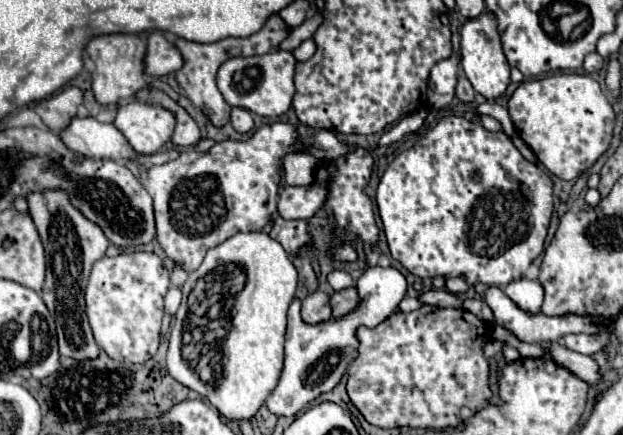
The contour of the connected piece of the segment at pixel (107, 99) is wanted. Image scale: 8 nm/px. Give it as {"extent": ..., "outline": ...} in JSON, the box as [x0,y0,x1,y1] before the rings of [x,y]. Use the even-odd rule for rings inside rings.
{"extent":[86,35,150,105],"outline":[[[102,35],[94,37],[86,53],[96,63],[96,71],[92,73],[92,91],[96,95],[96,101],[102,105],[116,105],[124,99],[134,99],[136,91],[150,87],[148,77],[144,73],[144,55],[146,55],[146,43],[136,35]]]}

